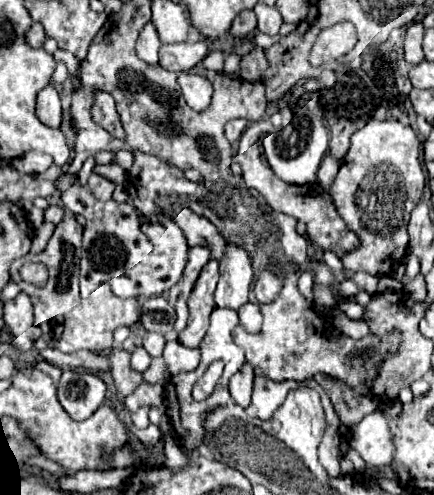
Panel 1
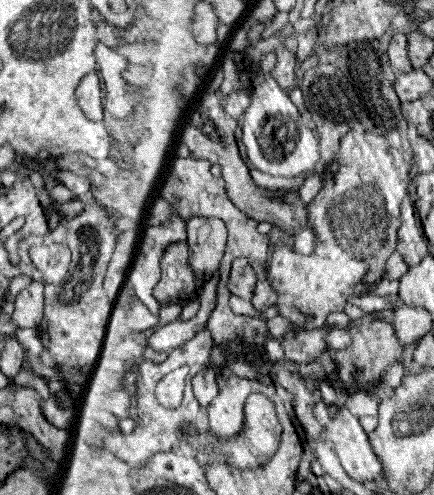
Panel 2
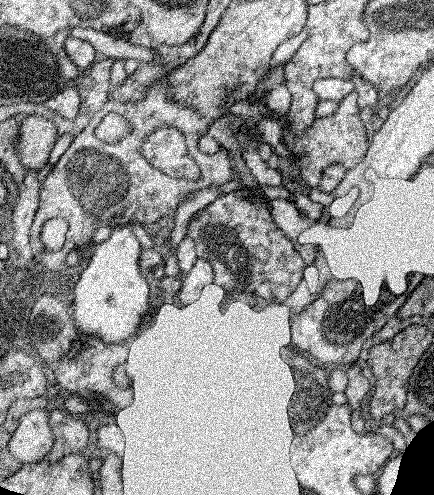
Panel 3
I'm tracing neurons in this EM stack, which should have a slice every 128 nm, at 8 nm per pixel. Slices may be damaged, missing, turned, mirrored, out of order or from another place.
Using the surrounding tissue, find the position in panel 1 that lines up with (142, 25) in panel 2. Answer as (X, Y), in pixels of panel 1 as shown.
(94, 27)

